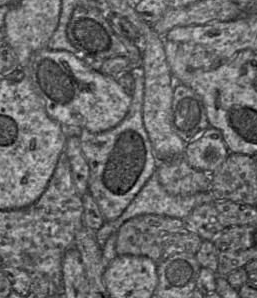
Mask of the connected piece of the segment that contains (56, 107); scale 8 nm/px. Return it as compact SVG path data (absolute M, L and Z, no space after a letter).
M46 47L32 54L28 65L22 69L29 74L36 93L41 97L48 116L61 126L77 126L92 133L101 133L116 127L128 113L132 102L131 92L124 89L113 77L93 70L81 58L64 50Z

